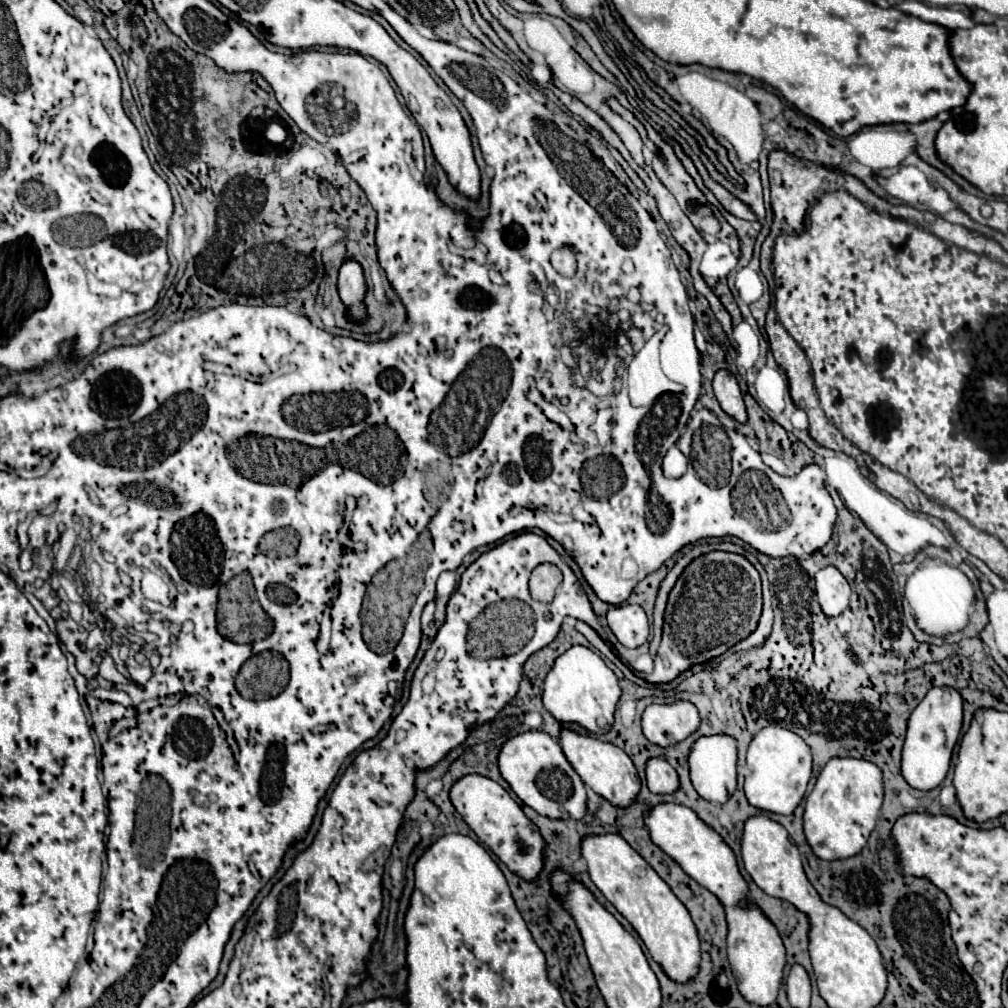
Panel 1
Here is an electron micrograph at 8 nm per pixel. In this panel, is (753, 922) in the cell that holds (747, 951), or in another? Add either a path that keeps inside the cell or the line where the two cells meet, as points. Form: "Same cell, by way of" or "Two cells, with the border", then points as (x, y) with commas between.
Same cell, by way of (755, 936)

